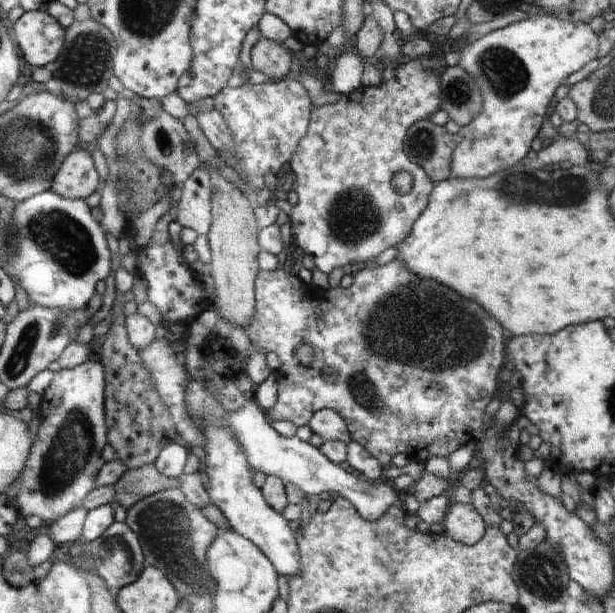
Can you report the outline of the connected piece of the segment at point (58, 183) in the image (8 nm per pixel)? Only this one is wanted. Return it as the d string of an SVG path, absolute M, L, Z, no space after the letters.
M79 148L63 163L54 179L52 190L65 199L87 199L99 189L99 185L103 185L101 179L103 177L95 165L91 151Z

